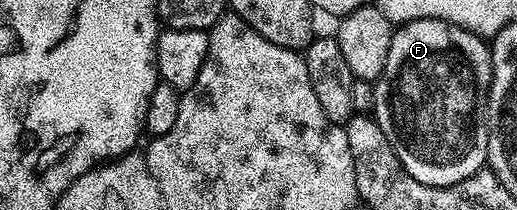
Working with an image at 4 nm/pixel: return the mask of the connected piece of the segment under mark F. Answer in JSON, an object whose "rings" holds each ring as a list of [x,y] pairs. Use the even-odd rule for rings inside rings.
{"rings":[[[417,19],[411,23],[403,23],[397,28],[392,37],[392,45],[388,49],[388,65],[384,65],[384,73],[374,83],[374,109],[372,118],[375,123],[384,129],[384,137],[392,145],[396,157],[424,185],[433,187],[447,187],[453,183],[464,181],[464,177],[472,177],[472,173],[483,170],[486,161],[486,120],[484,118],[484,100],[486,92],[490,89],[490,74],[492,73],[492,57],[490,56],[490,43],[485,38],[468,29],[460,29],[448,21],[439,19]]]}

